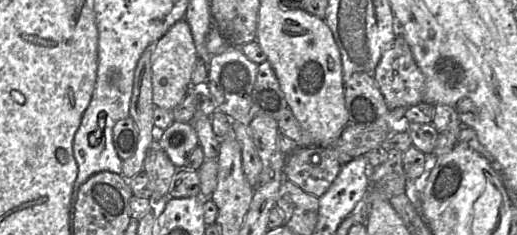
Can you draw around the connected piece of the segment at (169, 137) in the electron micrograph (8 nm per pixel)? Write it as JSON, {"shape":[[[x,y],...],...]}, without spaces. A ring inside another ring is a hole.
{"shape":[[[173,121],[165,130],[157,133],[157,141],[177,169],[183,169],[199,140],[192,123]]]}

